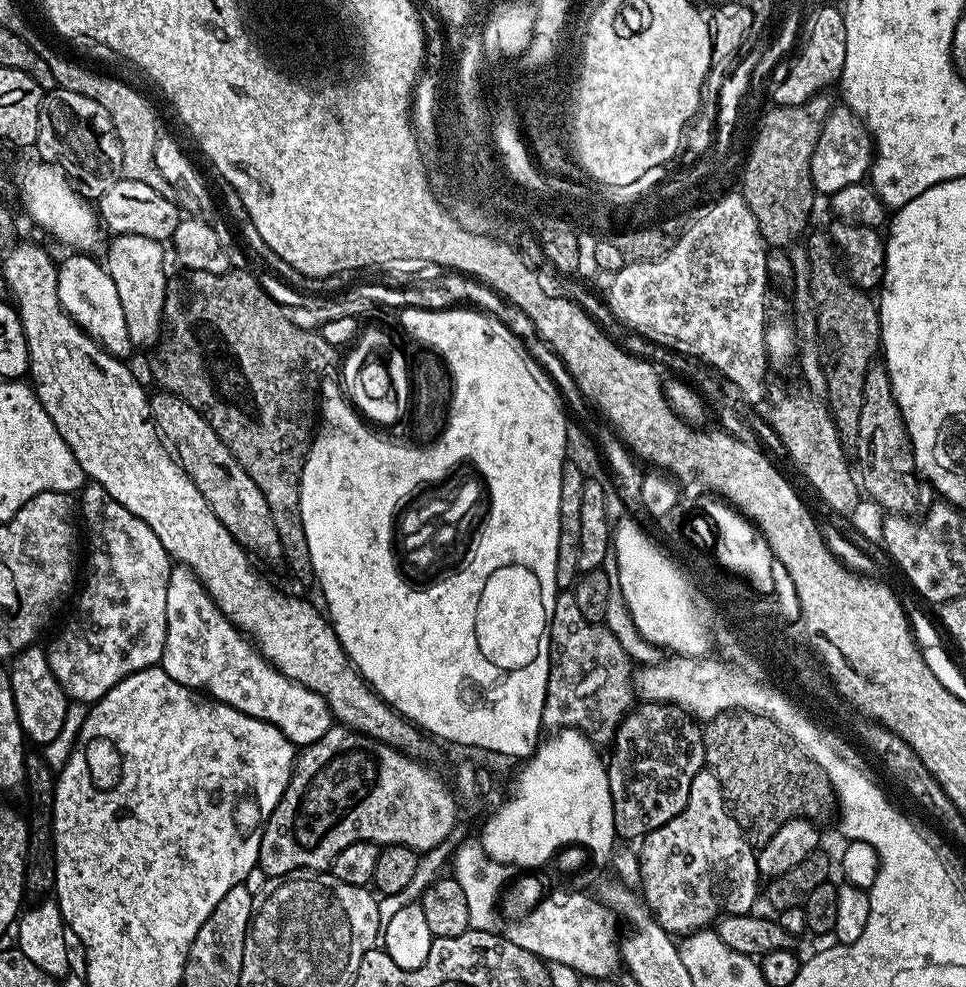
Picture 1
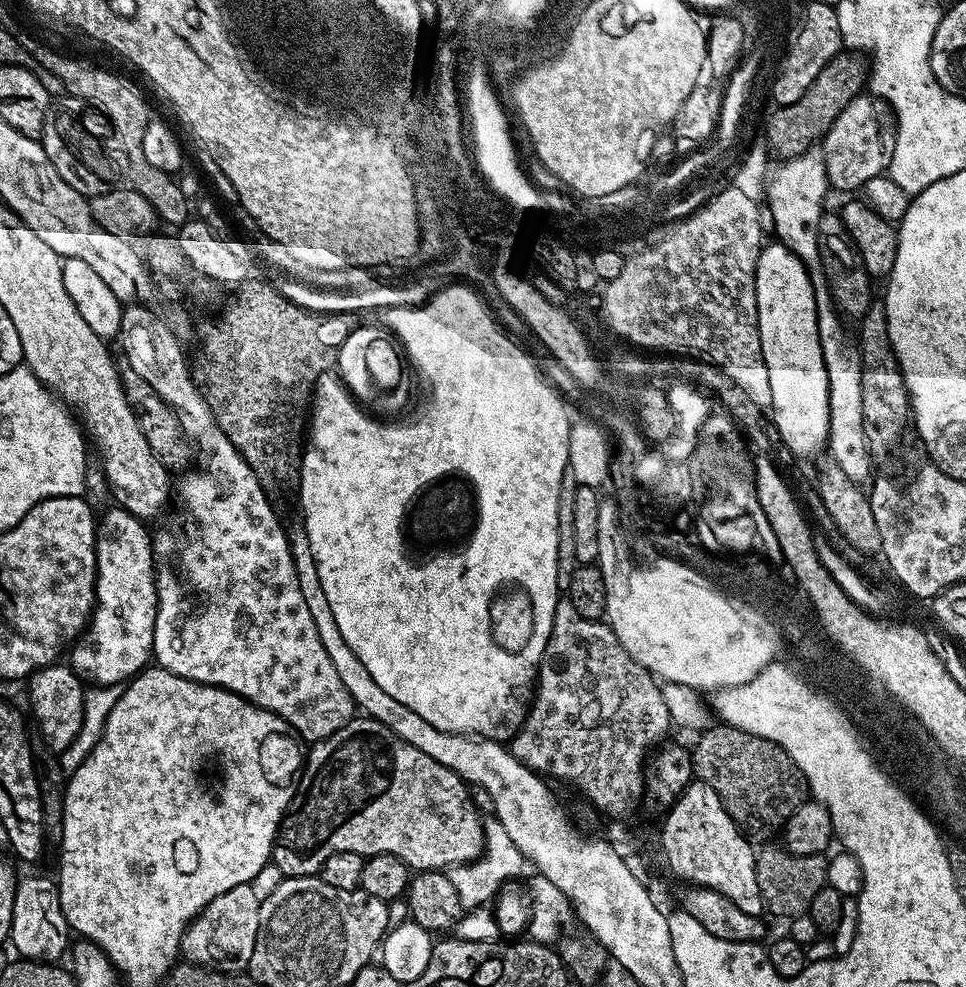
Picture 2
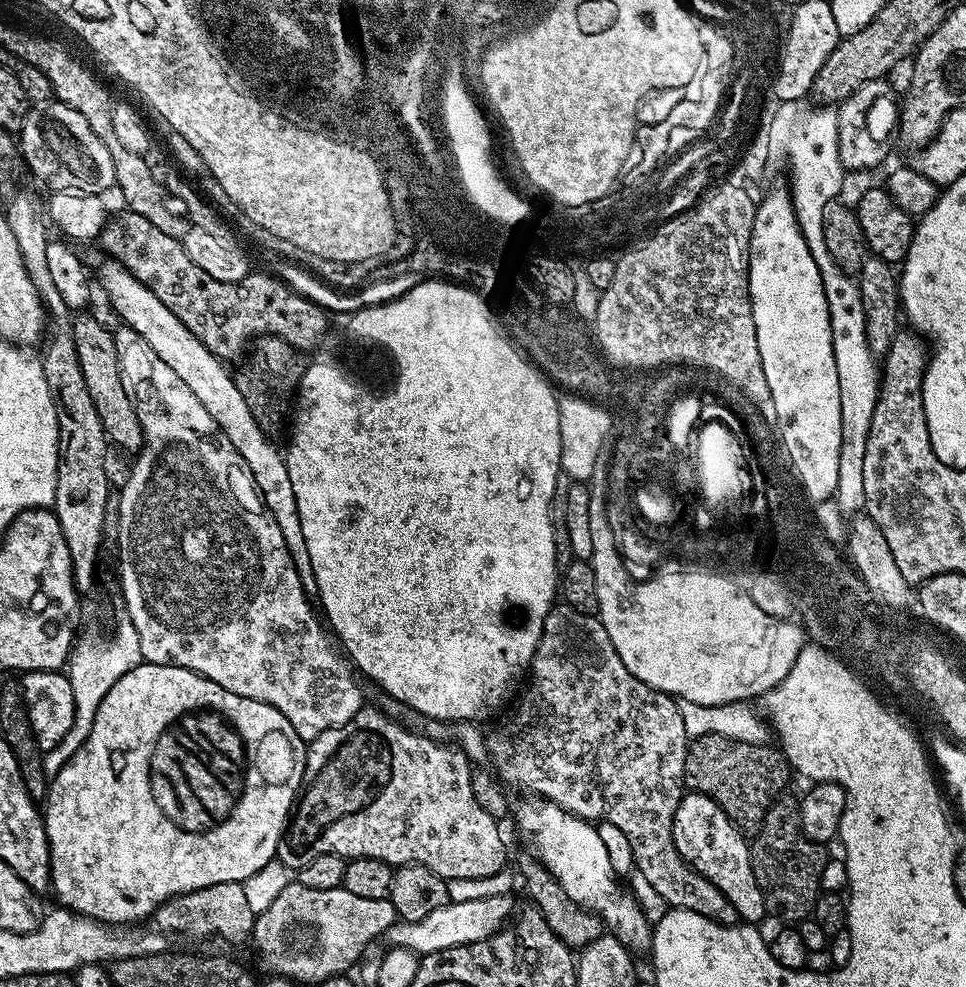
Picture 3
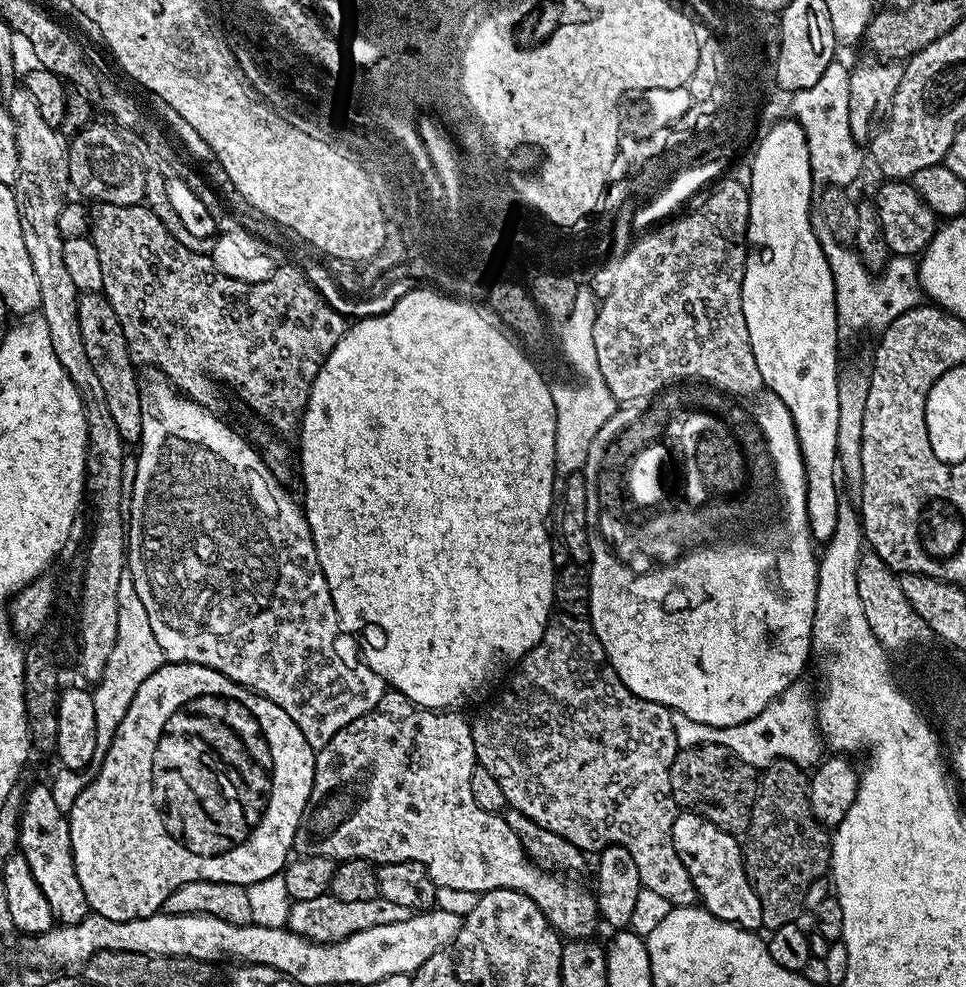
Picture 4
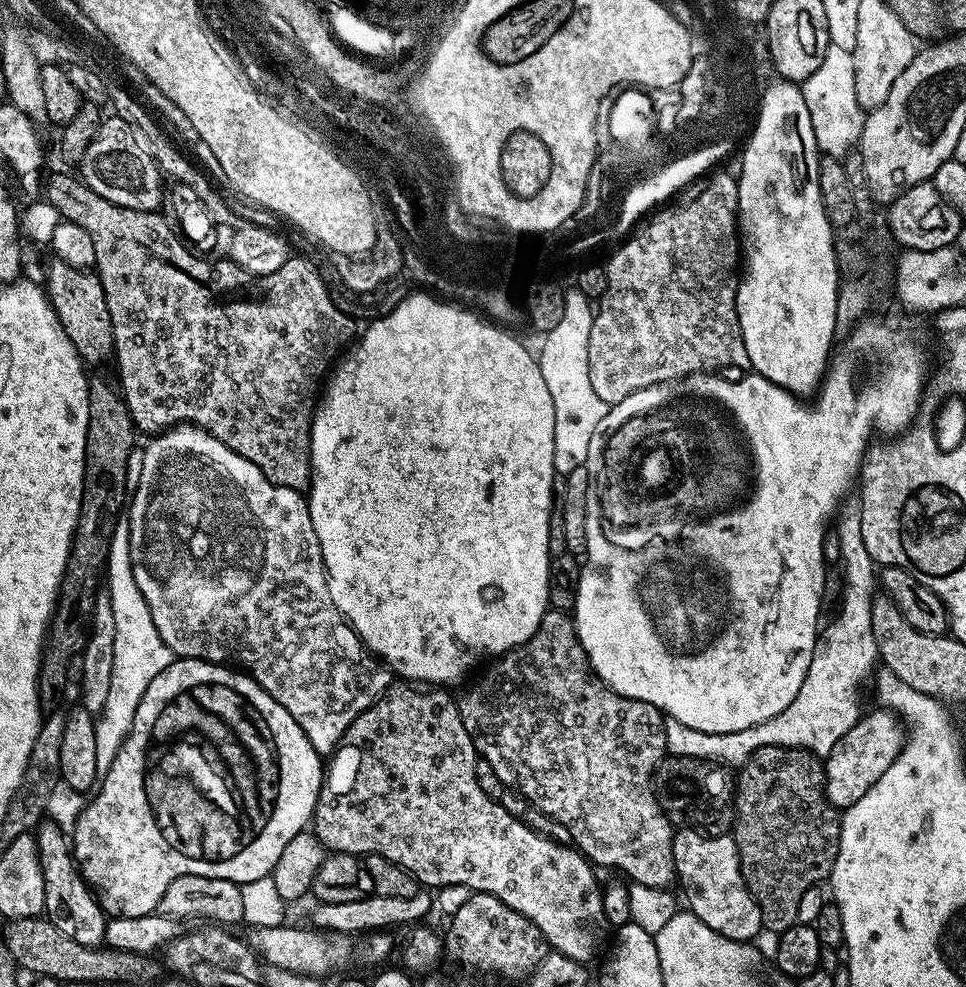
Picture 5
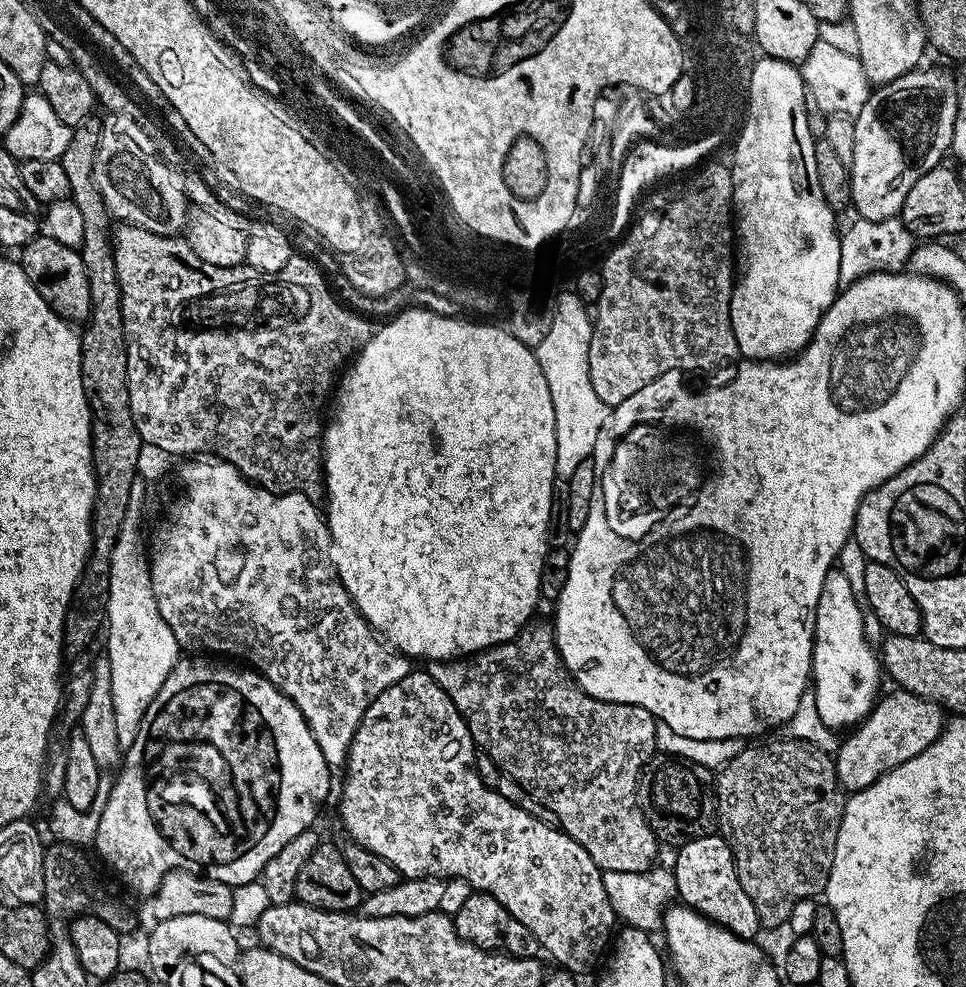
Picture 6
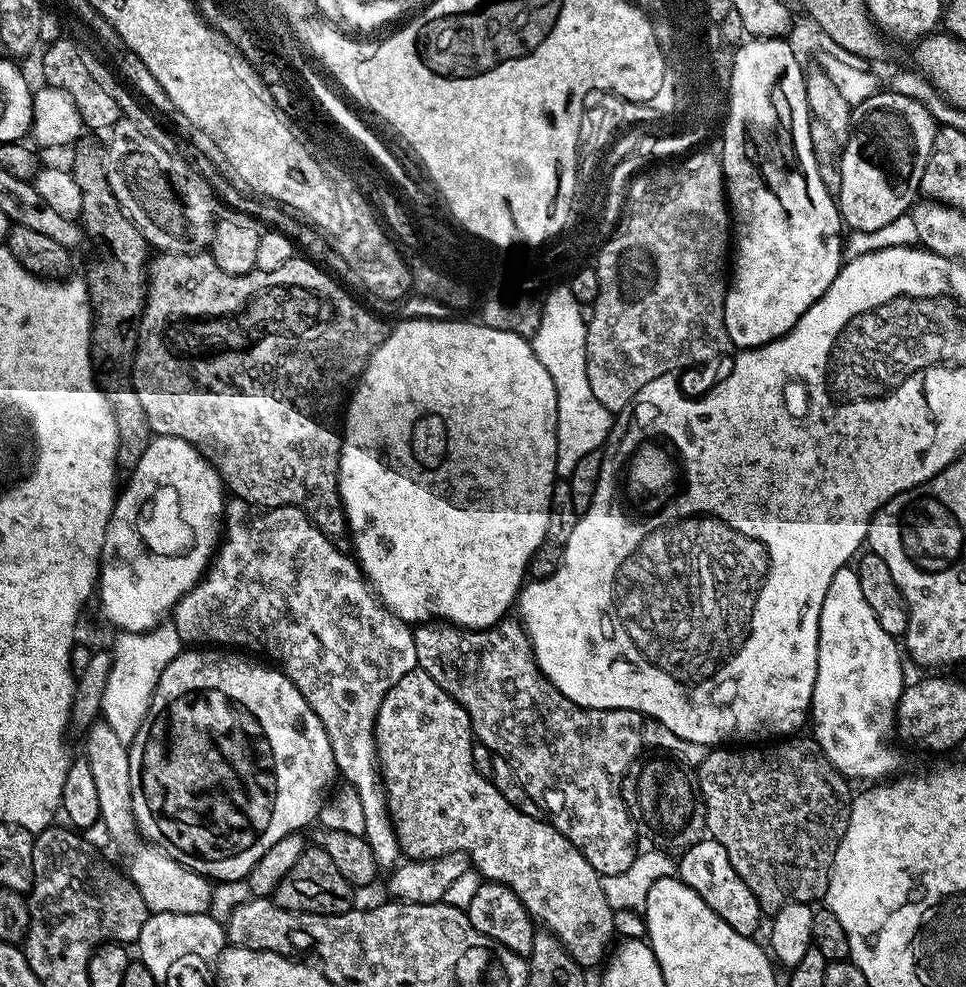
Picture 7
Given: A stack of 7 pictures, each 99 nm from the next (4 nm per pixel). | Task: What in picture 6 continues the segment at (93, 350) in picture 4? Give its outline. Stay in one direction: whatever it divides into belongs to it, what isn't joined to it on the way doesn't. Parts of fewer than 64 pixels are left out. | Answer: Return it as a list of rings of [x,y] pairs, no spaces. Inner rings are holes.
[[[39,234],[19,253],[18,263],[28,281],[34,286],[34,290],[42,294],[42,298],[62,319],[69,322],[77,322],[76,320],[84,322],[91,317],[90,282],[86,266],[77,249],[62,246],[62,242],[47,234]]]

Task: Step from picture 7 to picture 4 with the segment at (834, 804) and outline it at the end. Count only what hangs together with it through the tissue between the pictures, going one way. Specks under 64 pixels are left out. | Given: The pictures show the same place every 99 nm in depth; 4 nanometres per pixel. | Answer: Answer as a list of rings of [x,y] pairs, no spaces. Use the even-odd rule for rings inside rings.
[[[775,760],[763,769],[758,780],[756,801],[748,830],[742,837],[746,878],[762,902],[762,925],[771,930],[778,926],[797,923],[804,912],[804,903],[810,900],[810,884],[829,871],[832,862],[830,832],[814,818],[808,797],[809,773],[789,760]]]

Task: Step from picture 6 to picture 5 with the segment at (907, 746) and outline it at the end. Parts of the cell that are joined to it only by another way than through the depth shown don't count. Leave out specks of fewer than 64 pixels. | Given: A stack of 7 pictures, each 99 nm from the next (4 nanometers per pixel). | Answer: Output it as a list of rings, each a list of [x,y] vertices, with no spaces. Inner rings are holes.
[[[879,710],[861,715],[860,720],[838,742],[834,742],[834,750],[823,757],[824,765],[824,797],[837,810],[846,810],[890,770],[894,758],[904,748],[906,728],[901,717],[891,710]]]

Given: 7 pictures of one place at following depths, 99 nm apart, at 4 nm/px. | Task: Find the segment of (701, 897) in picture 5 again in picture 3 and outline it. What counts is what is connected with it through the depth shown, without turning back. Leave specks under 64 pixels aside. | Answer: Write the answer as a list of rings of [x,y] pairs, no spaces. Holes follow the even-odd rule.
[[[695,790],[683,796],[672,819],[672,837],[684,863],[726,894],[741,921],[760,922],[756,920],[765,919],[764,899],[756,884],[749,841],[710,797]]]

